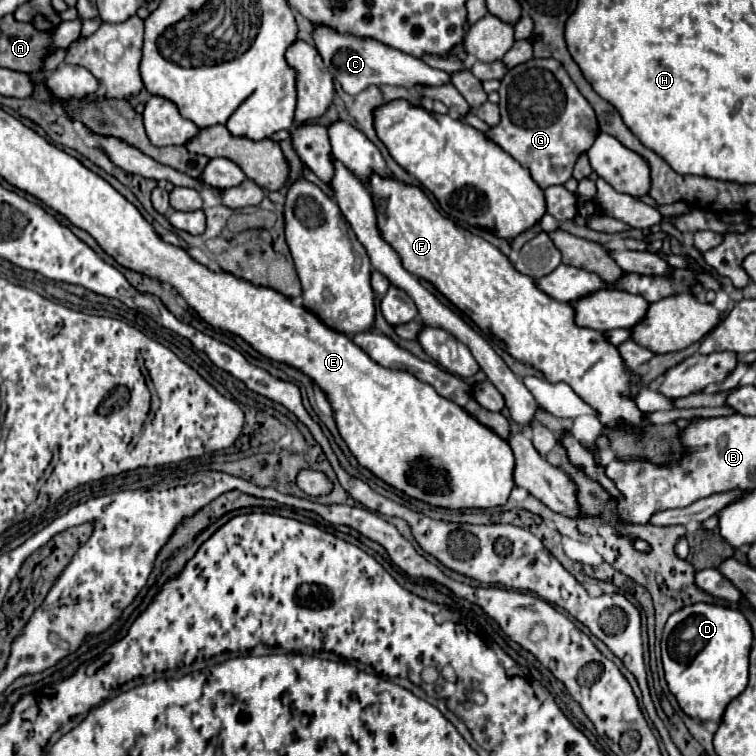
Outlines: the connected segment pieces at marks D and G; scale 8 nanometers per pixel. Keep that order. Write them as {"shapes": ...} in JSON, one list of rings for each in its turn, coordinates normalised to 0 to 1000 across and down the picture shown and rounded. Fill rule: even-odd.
{"shapes":[[[[917,798],[882,819],[874,845],[880,898],[898,935],[911,948],[946,956],[954,954],[959,935],[988,909],[993,851],[993,827],[975,806],[943,798]]],[[[702,78],[671,94],[663,104],[660,128],[663,163],[644,181],[697,221],[716,250],[747,245],[755,237],[763,208],[792,179],[787,147],[753,104],[750,94],[734,78]]]]}

